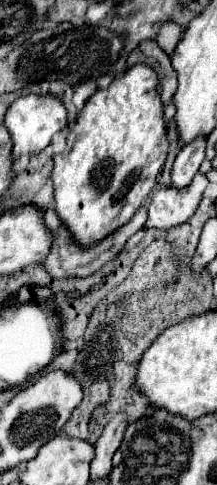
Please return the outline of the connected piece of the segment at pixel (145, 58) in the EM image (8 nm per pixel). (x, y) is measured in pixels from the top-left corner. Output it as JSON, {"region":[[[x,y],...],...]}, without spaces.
{"region":[[[145,40],[127,56],[127,68],[131,68],[133,64],[147,64],[157,72],[159,82],[161,82],[161,100],[165,104],[171,104],[177,90],[177,74],[171,66],[169,54],[163,52],[157,46],[157,42]]]}

